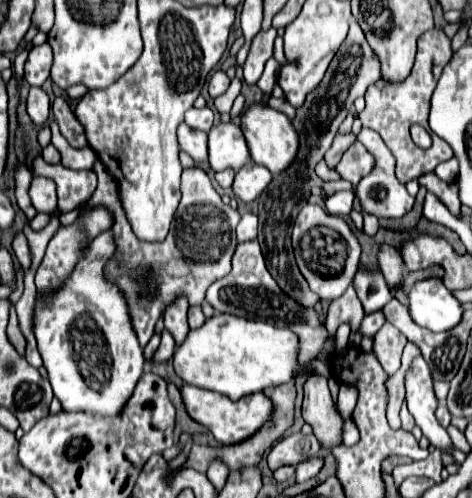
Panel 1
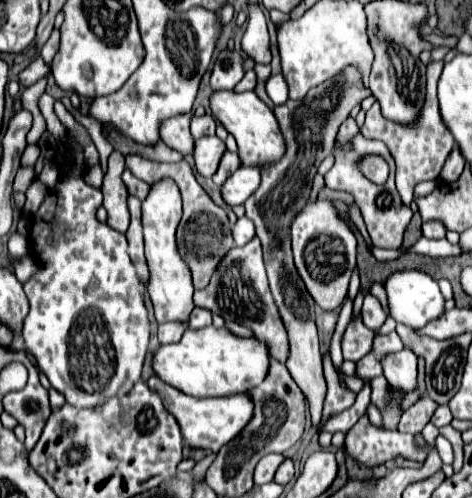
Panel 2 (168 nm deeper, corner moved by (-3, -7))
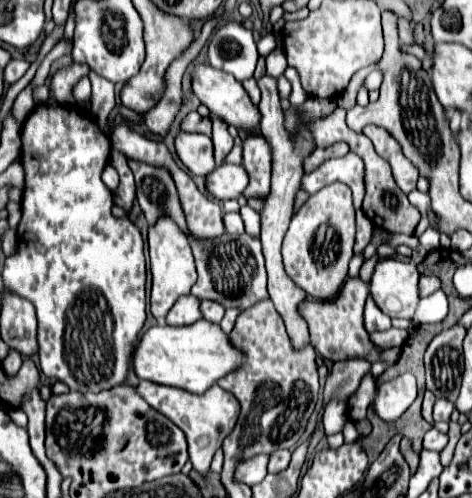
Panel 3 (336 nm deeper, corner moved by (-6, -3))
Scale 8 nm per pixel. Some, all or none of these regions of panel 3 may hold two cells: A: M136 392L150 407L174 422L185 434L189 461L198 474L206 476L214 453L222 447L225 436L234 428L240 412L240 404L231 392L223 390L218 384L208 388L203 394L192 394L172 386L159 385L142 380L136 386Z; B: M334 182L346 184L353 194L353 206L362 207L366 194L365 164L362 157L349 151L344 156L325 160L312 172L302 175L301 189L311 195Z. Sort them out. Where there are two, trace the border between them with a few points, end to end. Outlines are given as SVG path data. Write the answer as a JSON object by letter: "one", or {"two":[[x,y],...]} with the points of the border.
{"A":"one","B":"one"}

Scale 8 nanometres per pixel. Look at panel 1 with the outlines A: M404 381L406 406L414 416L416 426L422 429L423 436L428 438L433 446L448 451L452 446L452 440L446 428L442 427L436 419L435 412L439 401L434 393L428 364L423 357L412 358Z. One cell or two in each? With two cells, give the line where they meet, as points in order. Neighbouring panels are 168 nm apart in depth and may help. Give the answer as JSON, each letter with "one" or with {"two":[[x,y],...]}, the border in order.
{"A":"one"}

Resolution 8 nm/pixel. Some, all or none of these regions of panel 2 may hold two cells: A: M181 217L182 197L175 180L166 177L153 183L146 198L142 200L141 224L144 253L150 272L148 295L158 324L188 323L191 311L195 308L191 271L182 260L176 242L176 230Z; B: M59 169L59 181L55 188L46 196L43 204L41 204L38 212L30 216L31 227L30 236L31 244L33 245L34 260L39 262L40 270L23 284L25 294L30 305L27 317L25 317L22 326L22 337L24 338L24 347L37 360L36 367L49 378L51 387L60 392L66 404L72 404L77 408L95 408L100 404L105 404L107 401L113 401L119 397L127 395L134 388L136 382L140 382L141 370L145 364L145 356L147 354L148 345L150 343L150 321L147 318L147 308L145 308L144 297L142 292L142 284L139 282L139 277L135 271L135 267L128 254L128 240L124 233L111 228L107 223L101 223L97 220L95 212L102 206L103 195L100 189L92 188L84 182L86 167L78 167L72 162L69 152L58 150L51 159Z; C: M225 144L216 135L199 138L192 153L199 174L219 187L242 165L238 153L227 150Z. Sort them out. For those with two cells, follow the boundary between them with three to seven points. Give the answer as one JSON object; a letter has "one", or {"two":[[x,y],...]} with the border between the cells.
{"A":"one","B":"one","C":{"two":[[226,149],[219,158],[218,167],[211,179]]}}

